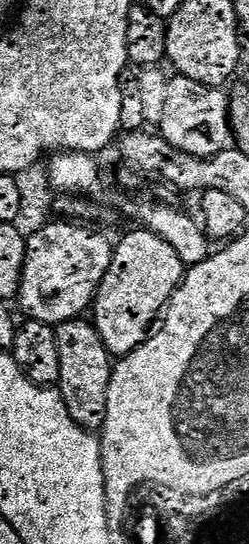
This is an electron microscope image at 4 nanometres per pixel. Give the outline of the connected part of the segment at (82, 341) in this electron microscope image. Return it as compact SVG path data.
M90 320L66 321L54 326L54 331L61 359L61 375L57 388L65 399L65 407L69 407L69 415L73 415L73 419L81 428L102 430L113 368L111 352L105 347L101 335Z

